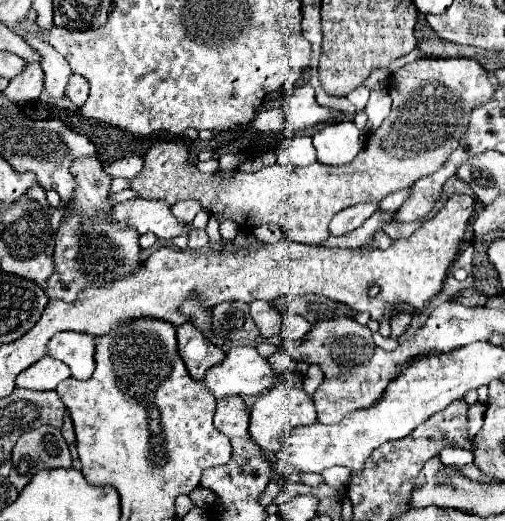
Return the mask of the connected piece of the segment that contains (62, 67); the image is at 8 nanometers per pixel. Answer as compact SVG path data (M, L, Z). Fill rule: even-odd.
M24 34L26 40L32 42L32 46L42 54L42 70L44 70L44 88L50 96L54 98L64 97L64 88L66 88L66 80L70 78L70 66L68 62L52 48L52 46L46 46L42 42L38 42L38 38L34 38L32 34Z

